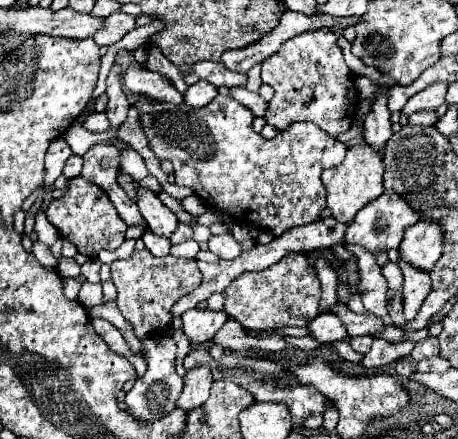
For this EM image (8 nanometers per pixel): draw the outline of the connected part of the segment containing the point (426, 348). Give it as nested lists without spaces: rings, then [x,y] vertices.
[[[430,336],[430,338],[426,338],[426,340],[416,342],[416,346],[414,346],[414,350],[412,350],[410,356],[412,356],[414,362],[424,360],[424,358],[434,358],[434,356],[438,356],[438,338]]]

